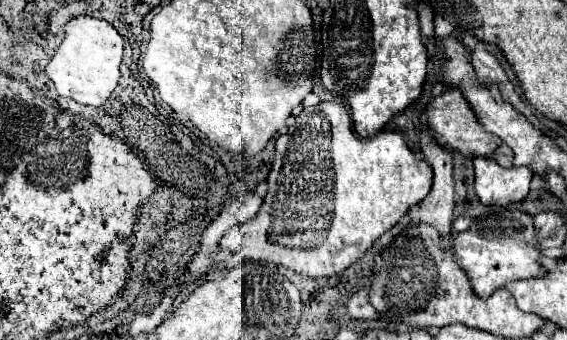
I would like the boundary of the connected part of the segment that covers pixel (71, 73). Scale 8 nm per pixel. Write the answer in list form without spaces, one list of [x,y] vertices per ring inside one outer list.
[[[75,17],[65,25],[65,39],[49,61],[45,73],[55,83],[59,95],[71,97],[83,105],[101,107],[119,85],[121,59],[123,37],[109,21],[97,17]]]

